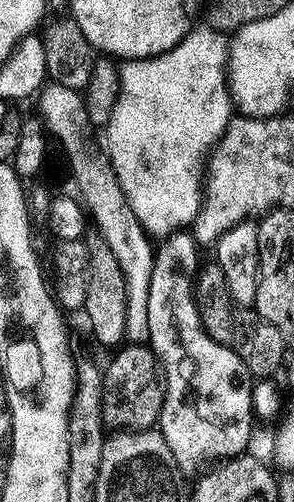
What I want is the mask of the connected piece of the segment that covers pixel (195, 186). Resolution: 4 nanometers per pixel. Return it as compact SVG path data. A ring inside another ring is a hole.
M207 26L193 27L192 31L187 32L174 47L168 52L160 52L157 56L149 56L151 64L141 64L139 60L124 60L120 64L120 97L112 111L112 117L108 119L106 131L108 131L108 140L112 143L112 160L116 163L114 167L115 175L118 177L120 189L124 192L127 204L130 210L138 218L138 222L144 227L144 231L152 238L163 238L170 233L177 231L181 226L188 226L196 219L200 213L204 202L204 188L206 185L206 161L210 153L217 147L221 136L228 128L228 122L234 115L234 105L232 102L232 93L230 91L230 76L226 69L229 67L230 40L223 32L218 32L214 28ZM152 120L180 120L176 128L180 132L152 132Z

